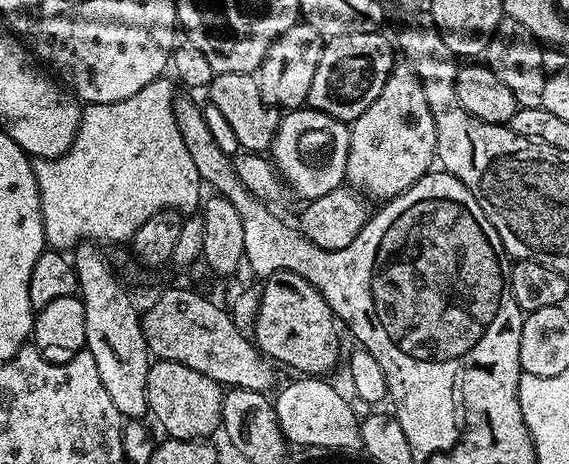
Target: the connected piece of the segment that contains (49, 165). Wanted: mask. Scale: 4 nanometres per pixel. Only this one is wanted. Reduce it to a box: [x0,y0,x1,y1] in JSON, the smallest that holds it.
[33,78,203,250]

